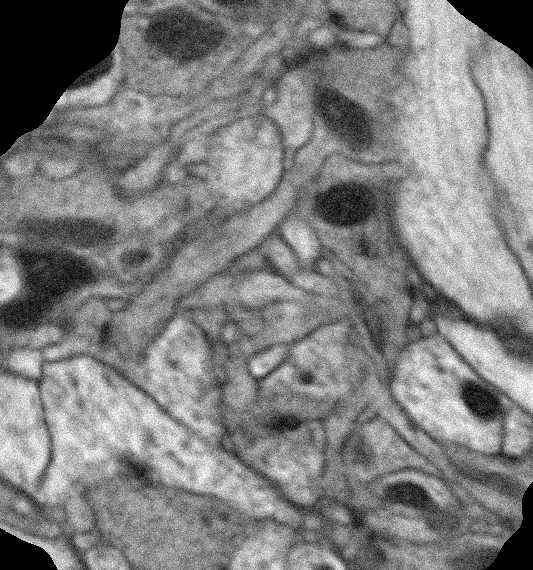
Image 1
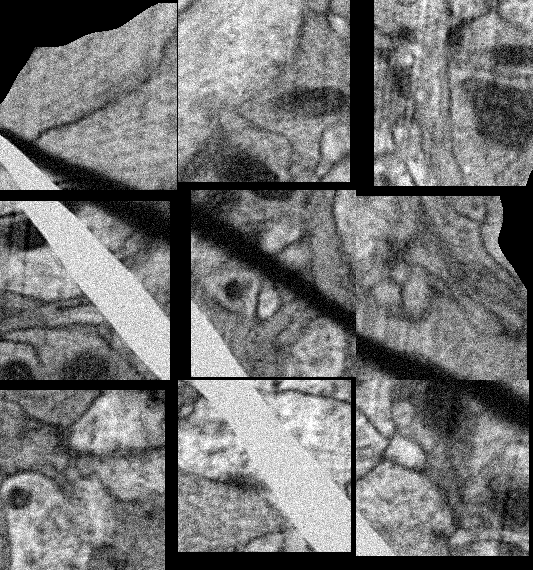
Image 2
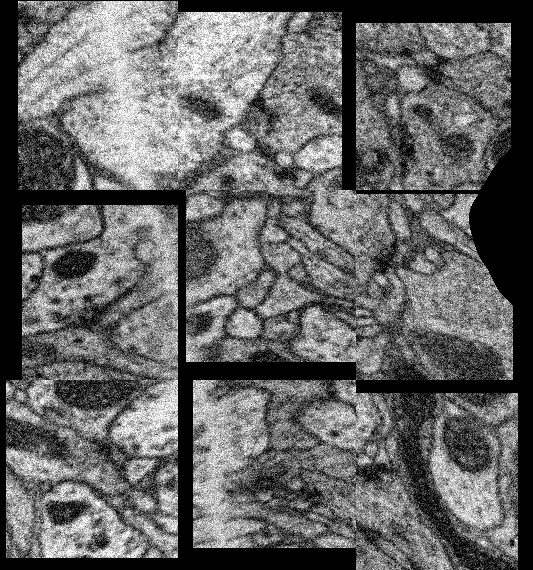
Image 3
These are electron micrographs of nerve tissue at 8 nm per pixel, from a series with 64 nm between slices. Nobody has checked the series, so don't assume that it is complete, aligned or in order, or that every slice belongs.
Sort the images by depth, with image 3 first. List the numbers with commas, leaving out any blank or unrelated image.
3, 2, 1

